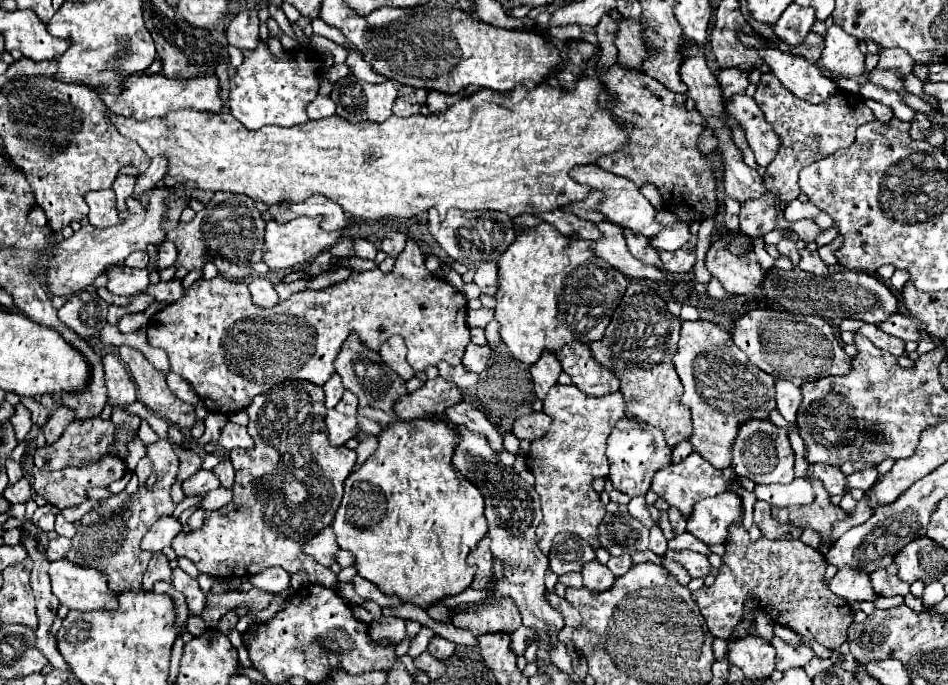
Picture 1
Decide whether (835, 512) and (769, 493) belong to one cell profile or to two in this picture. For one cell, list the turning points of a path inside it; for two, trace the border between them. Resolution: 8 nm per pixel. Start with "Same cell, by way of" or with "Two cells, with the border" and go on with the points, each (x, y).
Two cells, with the border (771, 506), (784, 508), (813, 503), (815, 495), (811, 483), (805, 478)

